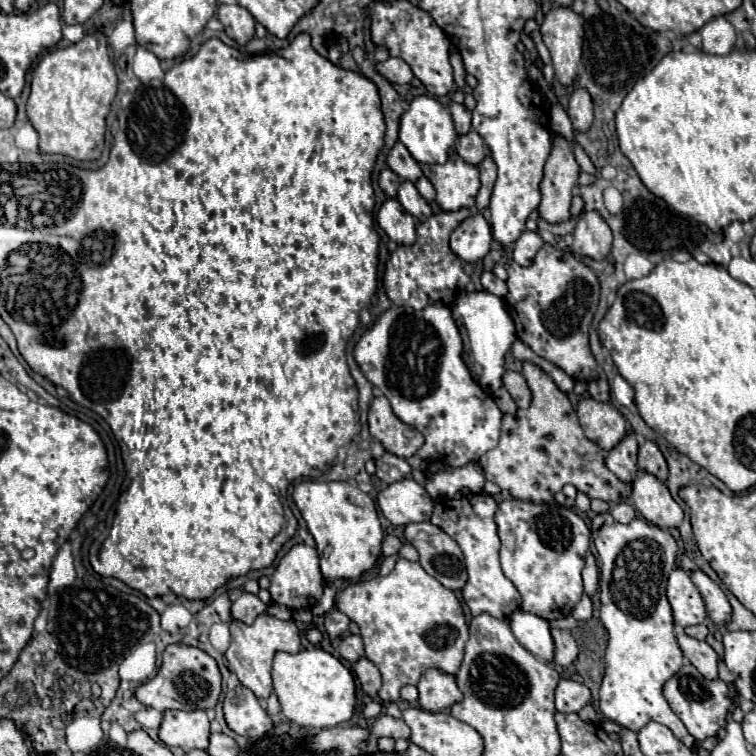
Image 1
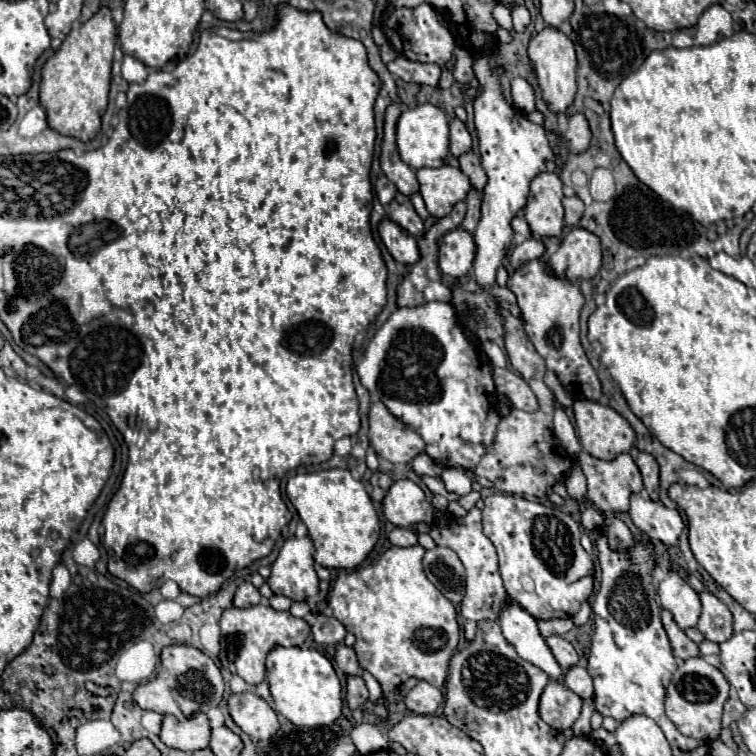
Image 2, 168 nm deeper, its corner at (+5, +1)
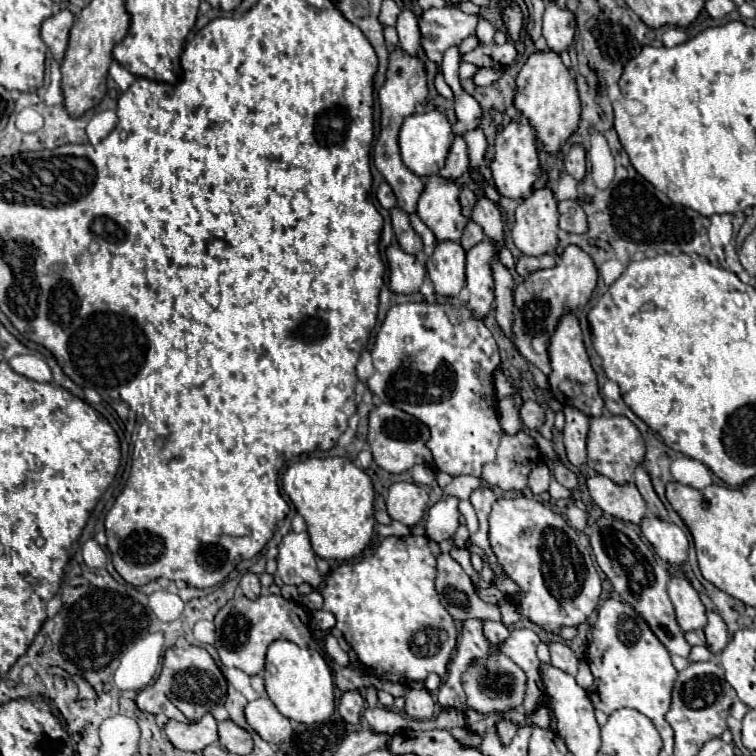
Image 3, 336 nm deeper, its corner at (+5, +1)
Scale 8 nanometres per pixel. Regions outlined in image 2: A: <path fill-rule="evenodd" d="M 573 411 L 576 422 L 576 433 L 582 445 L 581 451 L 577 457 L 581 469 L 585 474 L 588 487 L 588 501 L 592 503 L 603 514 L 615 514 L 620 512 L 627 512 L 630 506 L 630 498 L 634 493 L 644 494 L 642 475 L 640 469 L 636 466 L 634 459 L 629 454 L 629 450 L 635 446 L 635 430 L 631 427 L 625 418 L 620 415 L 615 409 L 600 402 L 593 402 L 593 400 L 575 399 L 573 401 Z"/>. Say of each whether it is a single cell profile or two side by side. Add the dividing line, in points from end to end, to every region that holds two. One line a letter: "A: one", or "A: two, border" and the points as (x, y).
A: two, border (583, 451), (585, 450), (595, 457), (606, 460), (613, 458), (620, 452), (628, 452)

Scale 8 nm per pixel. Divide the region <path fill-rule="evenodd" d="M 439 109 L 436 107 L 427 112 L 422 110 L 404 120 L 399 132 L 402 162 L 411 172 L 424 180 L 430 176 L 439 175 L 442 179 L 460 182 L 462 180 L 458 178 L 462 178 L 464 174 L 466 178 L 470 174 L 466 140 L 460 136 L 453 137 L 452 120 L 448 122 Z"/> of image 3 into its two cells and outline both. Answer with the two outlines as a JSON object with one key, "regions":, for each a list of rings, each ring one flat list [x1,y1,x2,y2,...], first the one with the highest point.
{"regions":[[[438,107,432,111,419,111,413,116,408,116,399,132,399,148,403,164,414,172,416,176,420,176,427,180,430,176,439,175,440,170,444,168,445,160,449,154,450,147,453,142,452,120,448,122,446,116,439,112]],[[453,137,453,142,449,150,449,154,445,160,445,165,440,170,439,176,442,179,452,180,455,182,462,181,462,176,465,177,470,174,469,171,469,159,468,159,468,147,464,137]]]}

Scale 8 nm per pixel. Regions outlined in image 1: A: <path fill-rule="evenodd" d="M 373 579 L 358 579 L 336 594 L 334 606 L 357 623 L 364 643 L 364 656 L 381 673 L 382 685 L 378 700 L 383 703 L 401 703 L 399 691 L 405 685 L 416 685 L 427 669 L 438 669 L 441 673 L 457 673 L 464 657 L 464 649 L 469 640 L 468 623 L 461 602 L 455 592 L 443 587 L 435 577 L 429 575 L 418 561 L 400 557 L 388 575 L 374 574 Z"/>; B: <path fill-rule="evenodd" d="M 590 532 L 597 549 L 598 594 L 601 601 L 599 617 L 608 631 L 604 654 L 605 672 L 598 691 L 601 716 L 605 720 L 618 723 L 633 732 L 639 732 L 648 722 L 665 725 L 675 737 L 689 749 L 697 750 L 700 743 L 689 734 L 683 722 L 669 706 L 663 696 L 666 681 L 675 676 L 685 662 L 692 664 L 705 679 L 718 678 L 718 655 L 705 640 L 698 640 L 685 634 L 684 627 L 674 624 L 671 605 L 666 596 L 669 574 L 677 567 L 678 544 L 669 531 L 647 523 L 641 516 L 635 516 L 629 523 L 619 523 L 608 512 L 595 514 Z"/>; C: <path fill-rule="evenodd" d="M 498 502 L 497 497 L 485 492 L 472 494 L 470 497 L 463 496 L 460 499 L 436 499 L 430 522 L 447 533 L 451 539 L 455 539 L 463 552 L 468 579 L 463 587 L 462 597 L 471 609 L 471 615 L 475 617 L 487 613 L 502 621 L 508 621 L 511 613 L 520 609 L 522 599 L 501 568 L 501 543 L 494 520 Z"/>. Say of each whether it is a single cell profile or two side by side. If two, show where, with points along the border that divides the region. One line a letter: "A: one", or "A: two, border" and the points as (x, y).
A: one
B: two, border (674, 624), (674, 637), (685, 661)
C: one

